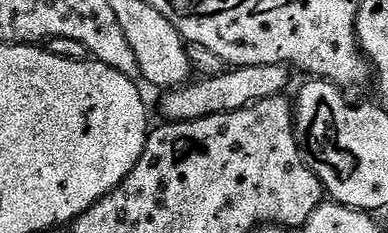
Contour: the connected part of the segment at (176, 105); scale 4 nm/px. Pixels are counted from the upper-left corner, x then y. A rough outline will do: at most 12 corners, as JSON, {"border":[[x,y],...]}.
{"border":[[289,68],[228,69],[165,90],[165,120],[189,123],[284,95]]}

